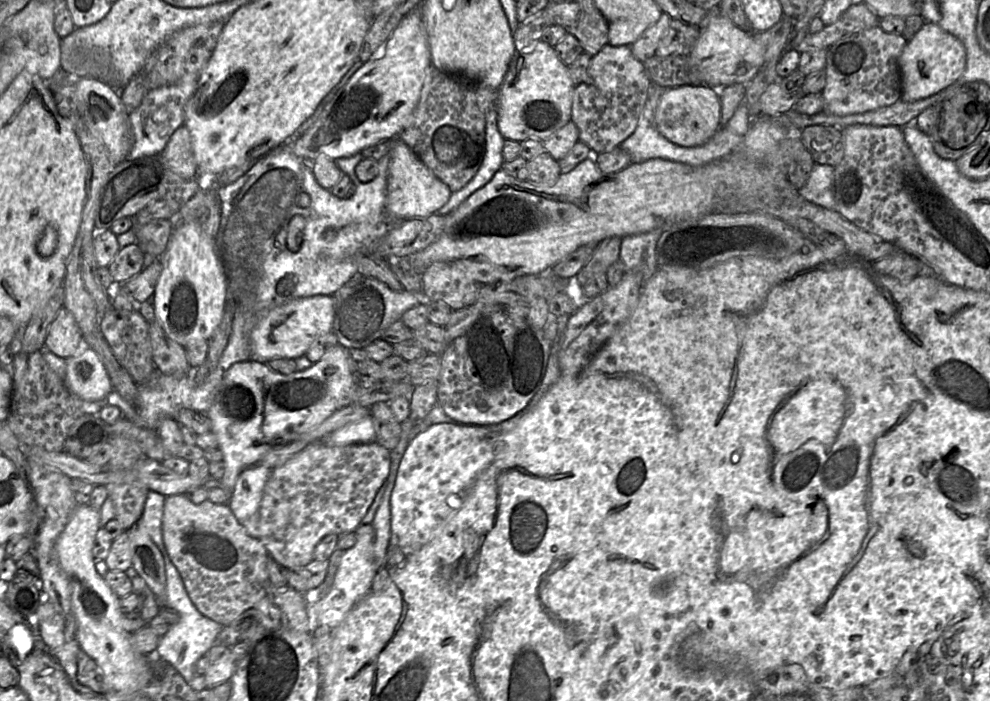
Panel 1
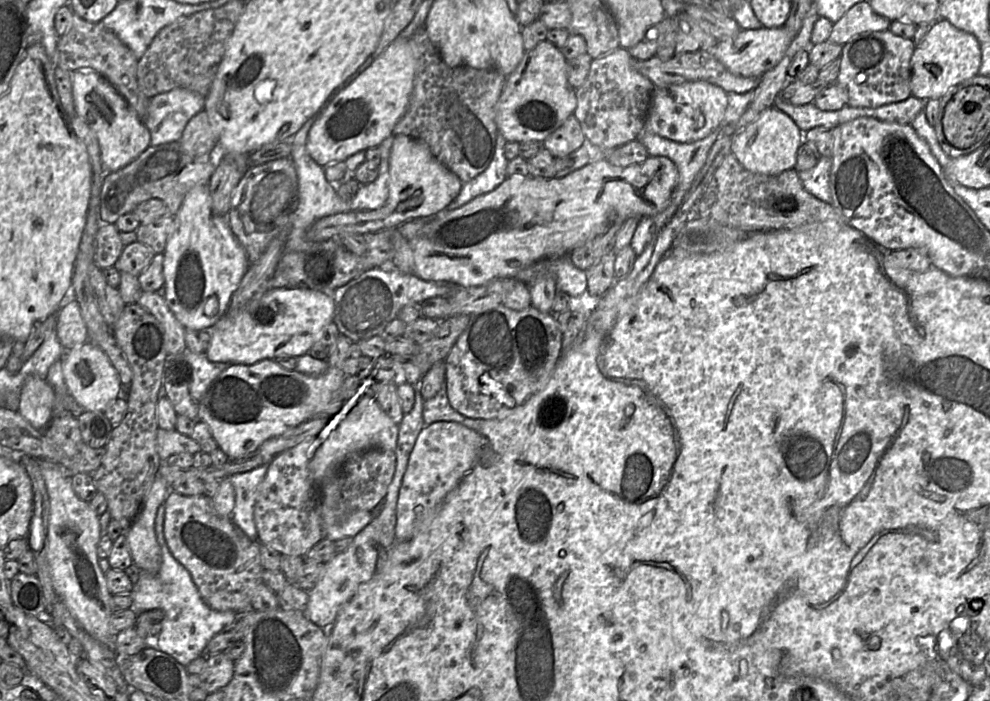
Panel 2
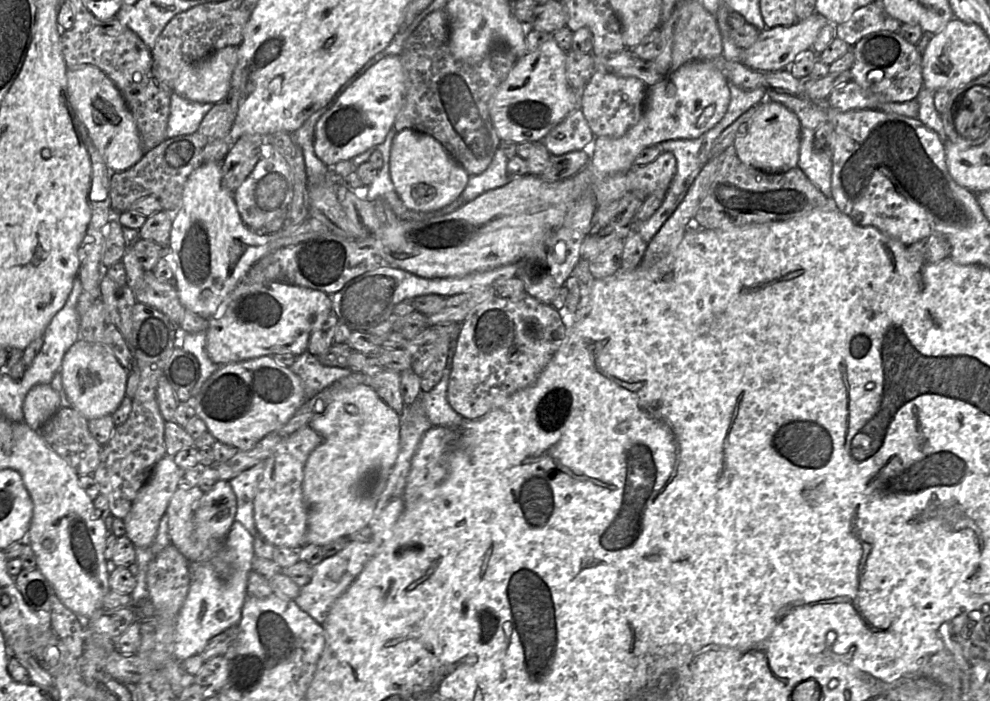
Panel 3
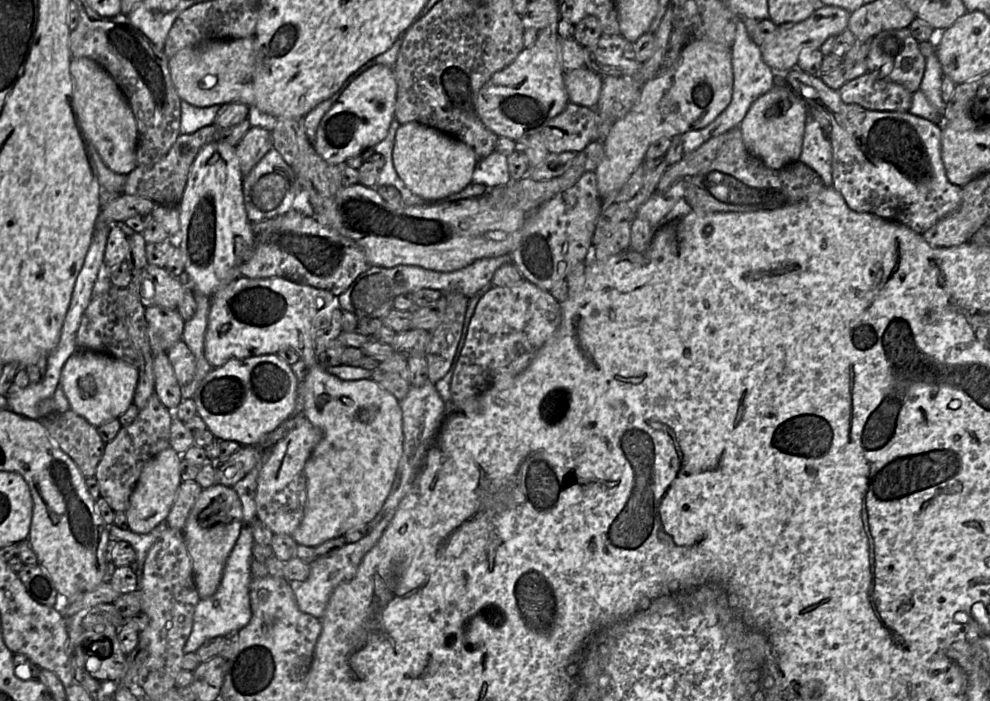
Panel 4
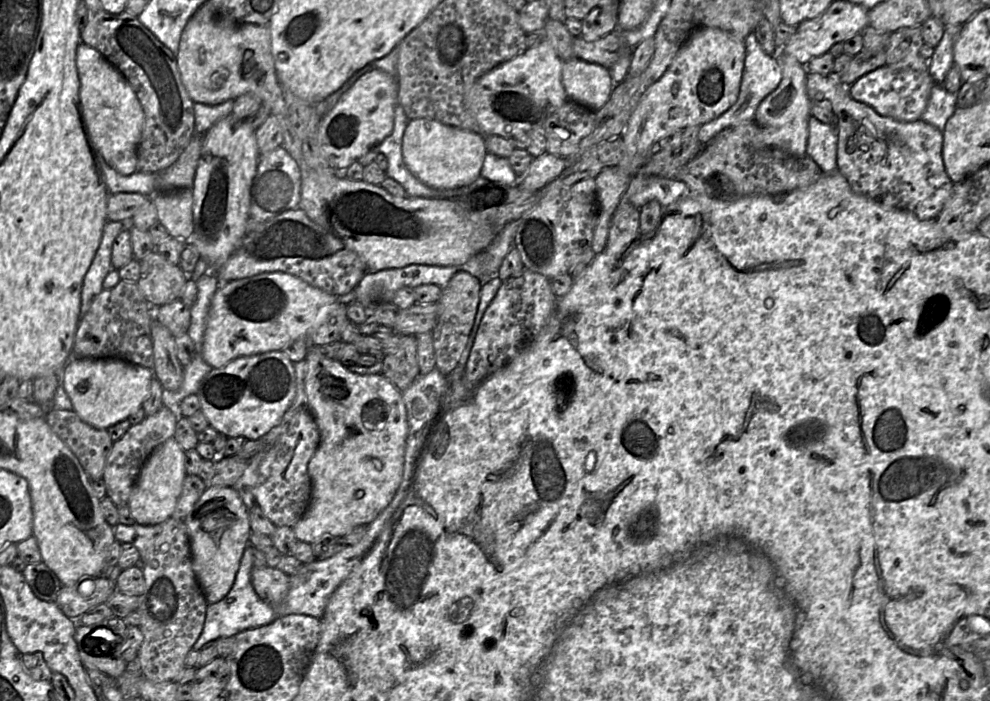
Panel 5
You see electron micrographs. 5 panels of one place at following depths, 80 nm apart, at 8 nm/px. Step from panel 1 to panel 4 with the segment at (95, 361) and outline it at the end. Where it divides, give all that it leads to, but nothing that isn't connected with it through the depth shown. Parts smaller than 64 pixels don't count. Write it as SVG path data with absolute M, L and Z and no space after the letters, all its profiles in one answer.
M78 349L65 362L60 382L70 409L98 427L118 419L133 403L139 371L125 361L107 353Z

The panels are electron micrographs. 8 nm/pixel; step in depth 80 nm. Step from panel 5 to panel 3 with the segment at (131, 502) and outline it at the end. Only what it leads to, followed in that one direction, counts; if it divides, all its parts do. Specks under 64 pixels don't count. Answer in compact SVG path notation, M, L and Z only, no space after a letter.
M165 455L156 463L149 479L139 490L129 513L124 518L125 536L135 547L147 547L154 542L160 520L166 513L172 495L179 488L179 475L180 468L173 457Z

